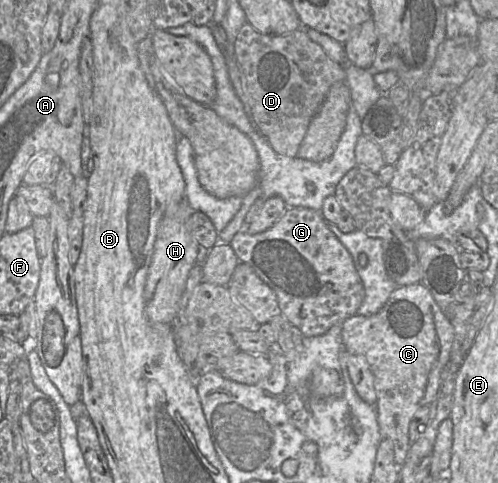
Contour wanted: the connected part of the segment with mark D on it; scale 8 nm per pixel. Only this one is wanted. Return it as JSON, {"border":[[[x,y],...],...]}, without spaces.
{"border":[[[246,22],[234,42],[236,60],[245,81],[250,105],[250,120],[266,138],[273,150],[287,157],[296,157],[309,124],[321,108],[330,87],[346,79],[346,69],[328,57],[324,49],[310,39],[305,29],[288,34],[265,34]]]}

